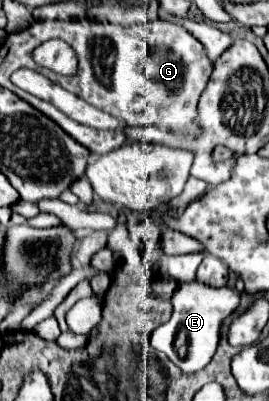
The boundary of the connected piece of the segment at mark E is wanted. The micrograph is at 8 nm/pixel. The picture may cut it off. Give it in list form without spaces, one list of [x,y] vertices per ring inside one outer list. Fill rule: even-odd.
[[[198,279],[178,281],[172,295],[172,317],[152,333],[152,347],[166,353],[166,357],[184,373],[206,367],[218,347],[220,323],[238,307],[238,303],[240,295],[230,287],[214,289]]]

